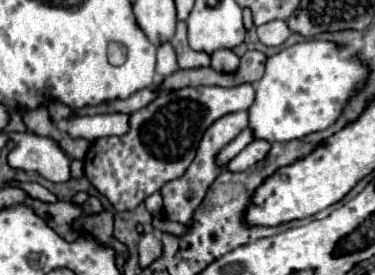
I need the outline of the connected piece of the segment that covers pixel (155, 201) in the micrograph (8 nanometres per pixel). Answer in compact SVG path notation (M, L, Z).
M159 193L147 197L147 199L145 199L145 205L147 205L147 211L149 211L151 215L161 215L161 211L163 211L163 199L161 199Z

